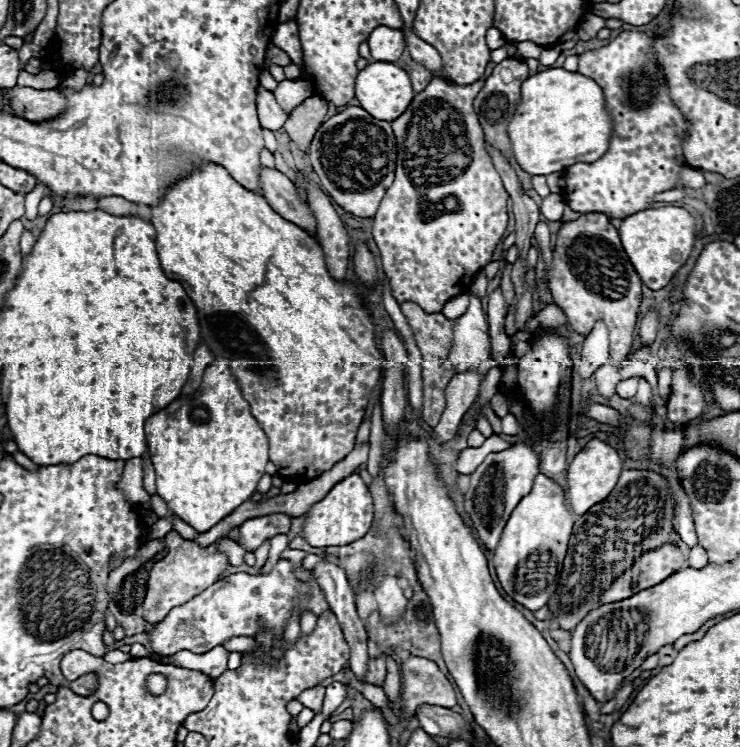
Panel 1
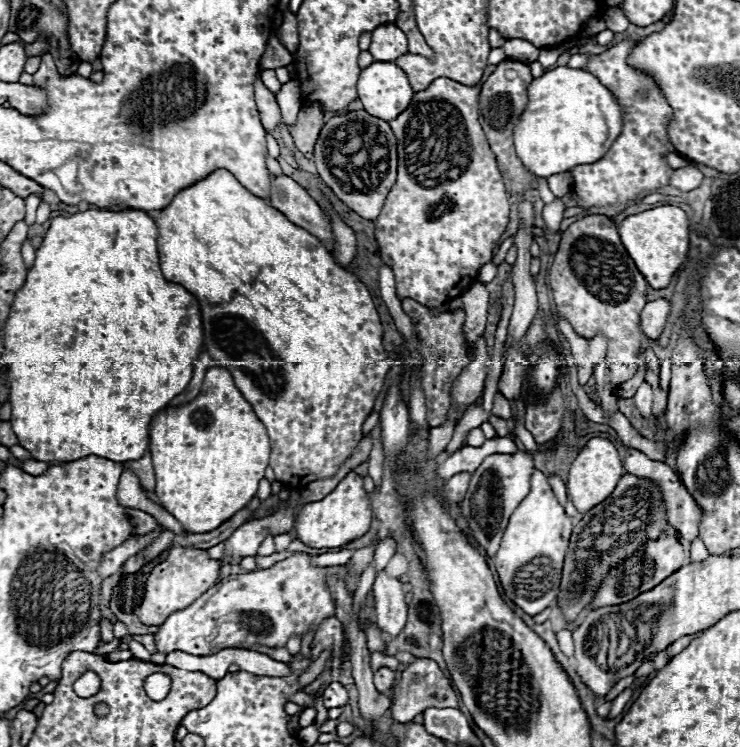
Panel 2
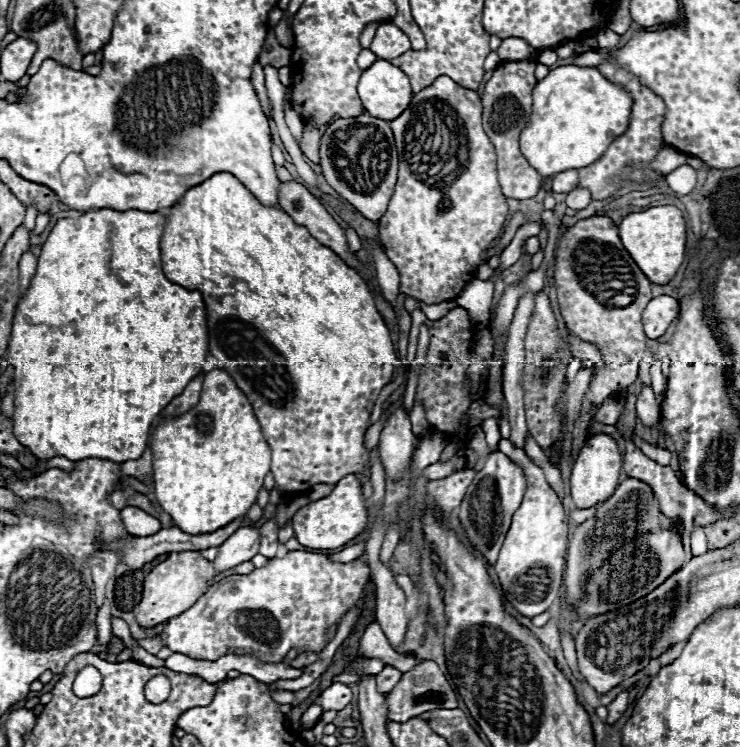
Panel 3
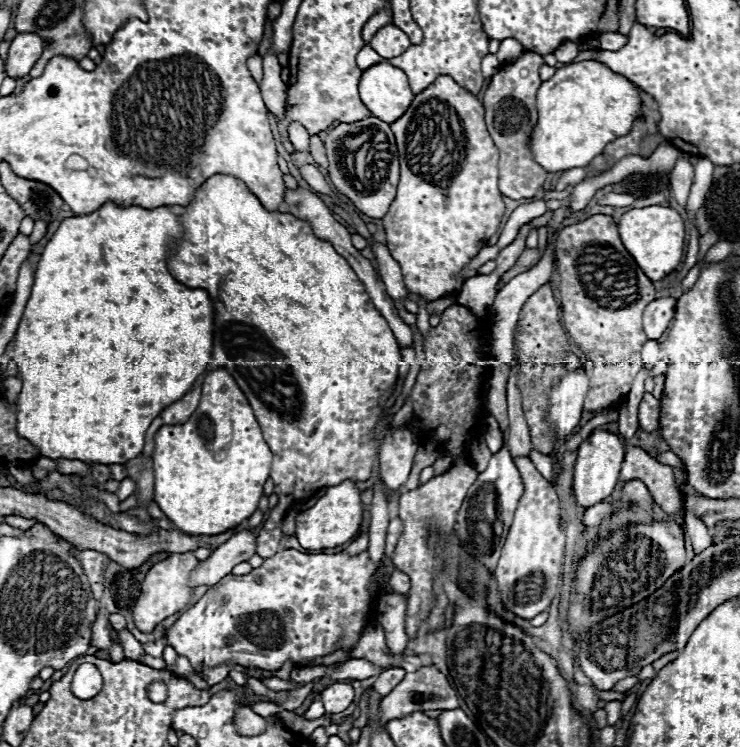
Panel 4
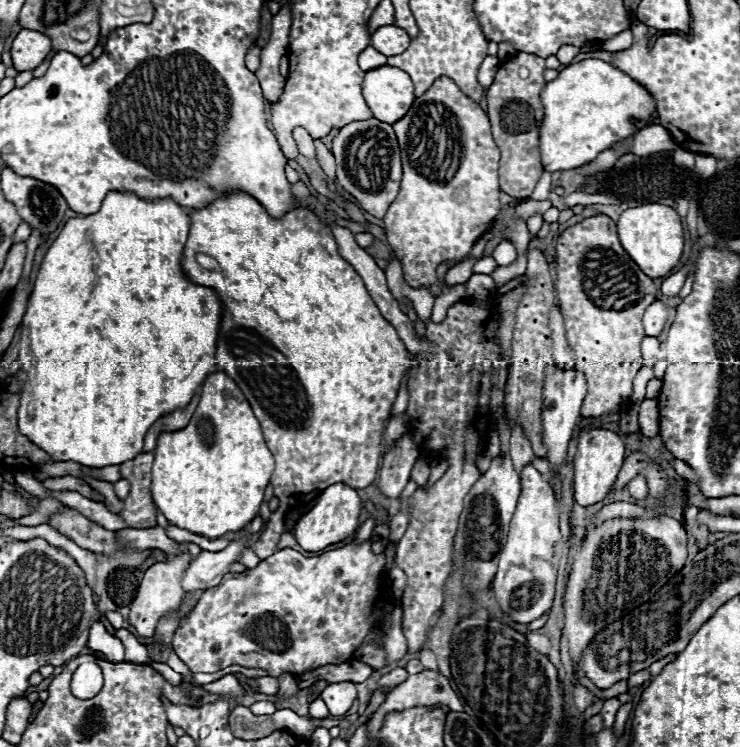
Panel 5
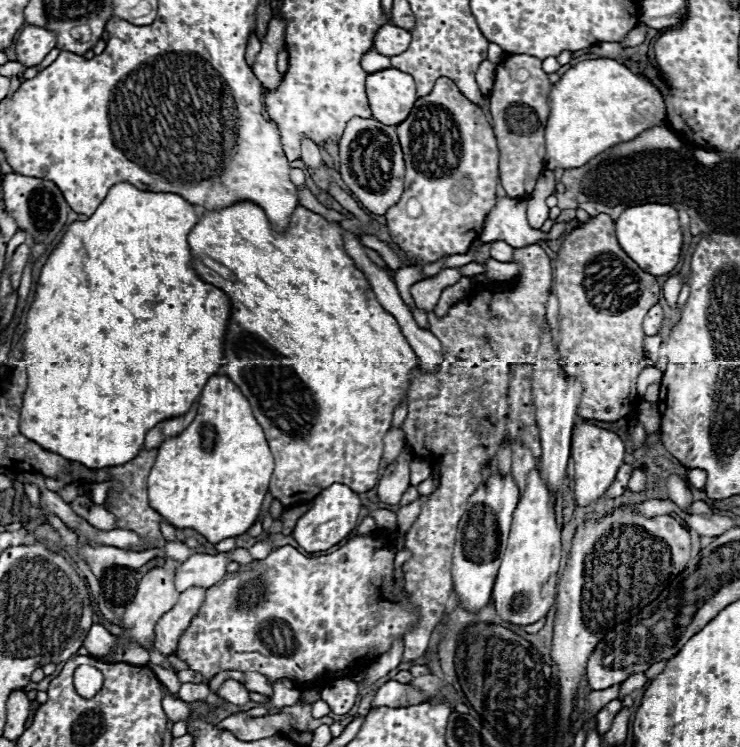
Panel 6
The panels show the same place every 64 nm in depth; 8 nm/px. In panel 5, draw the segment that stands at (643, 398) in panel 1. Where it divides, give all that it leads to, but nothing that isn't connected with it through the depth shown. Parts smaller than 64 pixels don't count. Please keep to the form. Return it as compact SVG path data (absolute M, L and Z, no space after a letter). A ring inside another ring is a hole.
M644 400L640 404L640 430L644 436L656 436L660 428L660 414L656 400Z

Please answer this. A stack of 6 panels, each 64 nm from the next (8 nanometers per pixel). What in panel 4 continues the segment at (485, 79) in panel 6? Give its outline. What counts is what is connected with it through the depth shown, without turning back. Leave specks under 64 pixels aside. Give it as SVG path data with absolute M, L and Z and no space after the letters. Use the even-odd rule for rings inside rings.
M488 54L488 56L482 60L482 76L484 76L486 80L490 80L492 74L496 74L498 68L500 68L500 62L498 62L498 58L496 58L494 54Z

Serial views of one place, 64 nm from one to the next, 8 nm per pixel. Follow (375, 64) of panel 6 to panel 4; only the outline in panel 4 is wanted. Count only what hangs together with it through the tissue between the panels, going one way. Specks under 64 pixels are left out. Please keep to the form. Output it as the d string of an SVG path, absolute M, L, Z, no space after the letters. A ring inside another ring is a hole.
M368 44L358 54L358 66L360 66L360 70L368 70L374 64L380 64L380 62L384 62L384 58L380 58L380 54L376 54Z

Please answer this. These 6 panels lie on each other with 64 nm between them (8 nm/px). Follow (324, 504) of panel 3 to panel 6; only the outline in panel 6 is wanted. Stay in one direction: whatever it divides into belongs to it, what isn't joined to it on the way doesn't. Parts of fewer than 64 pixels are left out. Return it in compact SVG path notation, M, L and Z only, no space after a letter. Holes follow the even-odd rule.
M332 484L324 488L312 502L312 508L298 520L292 536L294 540L306 550L306 552L322 552L328 550L330 546L338 544L342 538L346 538L358 524L358 514L360 514L362 502L356 492L352 492L344 484Z

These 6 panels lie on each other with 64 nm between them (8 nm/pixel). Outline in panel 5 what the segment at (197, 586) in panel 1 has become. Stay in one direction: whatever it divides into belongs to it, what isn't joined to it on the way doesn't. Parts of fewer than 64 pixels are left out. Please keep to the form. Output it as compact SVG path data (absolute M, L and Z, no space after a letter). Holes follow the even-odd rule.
M182 554L182 556L174 556L166 562L160 562L160 564L154 564L146 570L140 586L138 586L138 592L136 592L136 598L132 600L130 604L130 614L128 614L128 624L136 628L138 636L142 638L152 638L154 636L154 626L156 622L166 616L170 610L176 610L182 602L182 596L184 596L184 590L180 588L180 578L184 574L184 570L188 568L188 564L192 562L192 556L190 554Z

